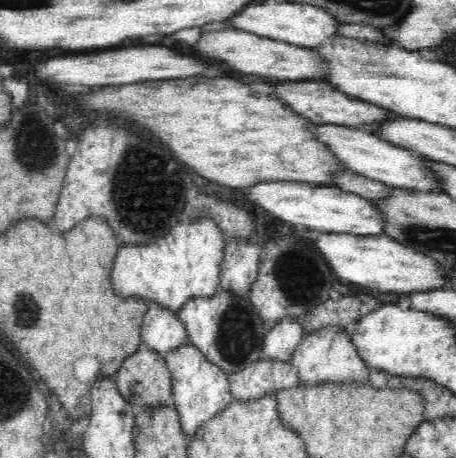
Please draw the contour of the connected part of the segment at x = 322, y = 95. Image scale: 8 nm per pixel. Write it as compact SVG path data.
M285 80L279 84L273 84L270 92L285 103L289 109L301 116L307 116L307 121L312 124L335 124L346 128L359 129L361 126L379 126L383 120L387 120L387 110L383 107L375 106L373 103L361 101L333 89L325 81L303 81Z

